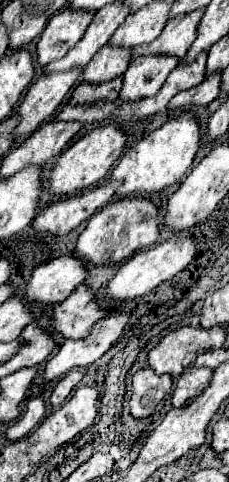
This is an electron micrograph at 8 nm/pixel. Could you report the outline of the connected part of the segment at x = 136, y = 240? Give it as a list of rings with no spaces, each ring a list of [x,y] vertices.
[[[124,198],[124,202],[110,202],[88,220],[76,242],[76,256],[92,266],[124,262],[138,250],[152,246],[158,240],[158,234],[158,208],[154,202],[144,198]]]

